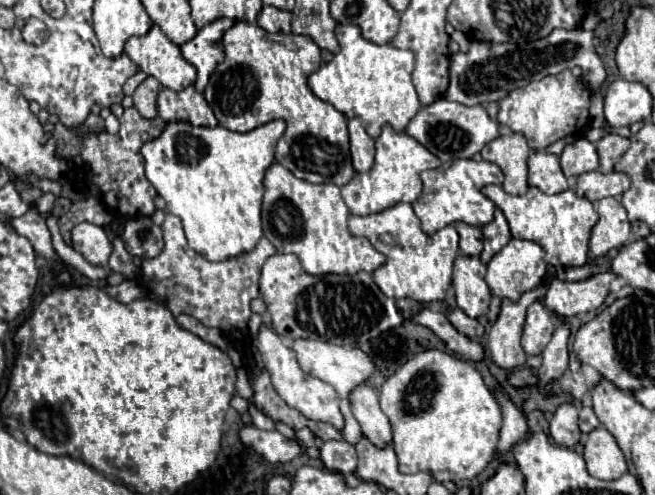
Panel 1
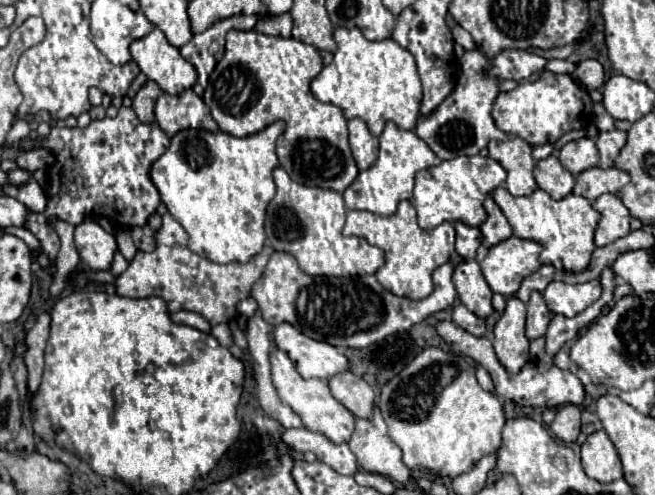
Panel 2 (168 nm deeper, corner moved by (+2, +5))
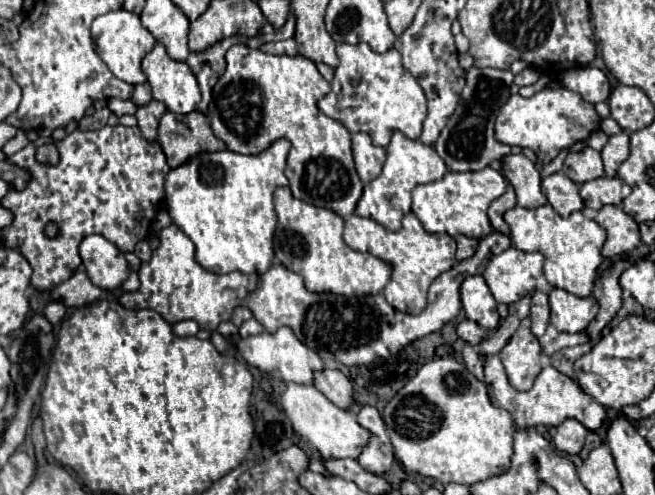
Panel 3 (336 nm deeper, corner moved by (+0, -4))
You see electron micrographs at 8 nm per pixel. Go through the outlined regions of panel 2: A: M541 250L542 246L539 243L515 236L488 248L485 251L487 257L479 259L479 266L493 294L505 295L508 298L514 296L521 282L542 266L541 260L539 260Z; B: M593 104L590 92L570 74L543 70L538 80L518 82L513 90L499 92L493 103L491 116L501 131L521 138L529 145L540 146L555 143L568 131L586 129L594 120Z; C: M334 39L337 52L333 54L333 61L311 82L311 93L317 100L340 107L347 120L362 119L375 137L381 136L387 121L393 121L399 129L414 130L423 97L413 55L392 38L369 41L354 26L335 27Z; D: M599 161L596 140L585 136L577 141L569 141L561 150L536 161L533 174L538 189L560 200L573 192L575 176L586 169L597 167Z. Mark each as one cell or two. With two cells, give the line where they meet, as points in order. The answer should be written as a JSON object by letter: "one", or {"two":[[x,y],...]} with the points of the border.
{"A":"one","B":"one","C":"one","D":{"two":[[556,152],[558,160],[574,176]]}}

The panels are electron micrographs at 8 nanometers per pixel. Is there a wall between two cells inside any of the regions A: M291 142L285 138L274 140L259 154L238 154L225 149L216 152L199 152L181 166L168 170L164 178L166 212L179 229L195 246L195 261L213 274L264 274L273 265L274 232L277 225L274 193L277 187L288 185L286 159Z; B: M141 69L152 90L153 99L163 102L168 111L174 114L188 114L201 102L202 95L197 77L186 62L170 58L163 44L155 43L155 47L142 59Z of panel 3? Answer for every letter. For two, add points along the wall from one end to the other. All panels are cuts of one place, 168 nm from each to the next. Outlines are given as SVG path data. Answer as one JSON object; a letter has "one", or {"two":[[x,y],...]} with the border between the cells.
{"A":"one","B":"one"}

